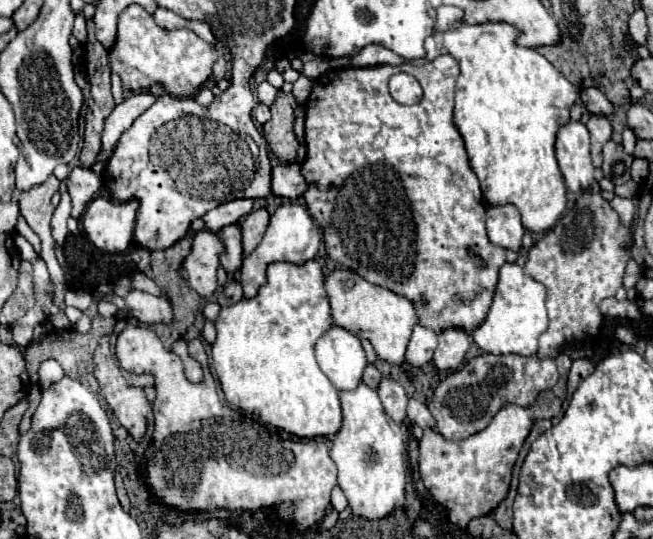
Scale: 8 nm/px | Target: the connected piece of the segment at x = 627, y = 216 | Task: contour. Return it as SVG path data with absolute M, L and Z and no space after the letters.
M613 197L613 201L611 201L611 207L619 213L619 219L621 222L630 226L634 217L635 217L635 209L637 209L637 203L635 203L635 199L623 199L623 197Z

